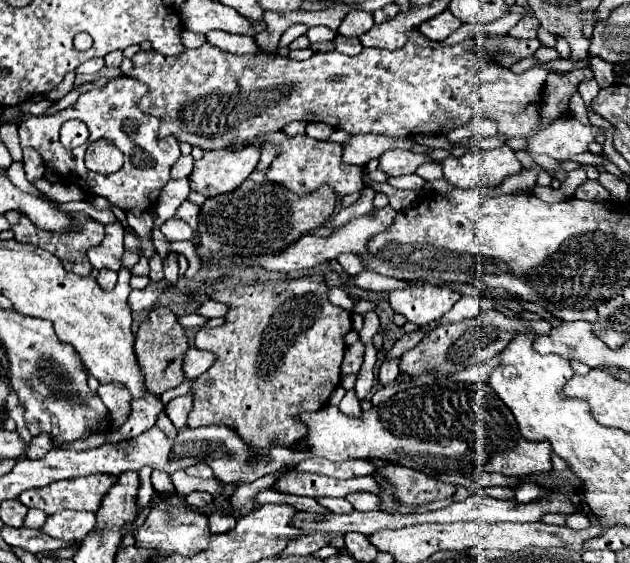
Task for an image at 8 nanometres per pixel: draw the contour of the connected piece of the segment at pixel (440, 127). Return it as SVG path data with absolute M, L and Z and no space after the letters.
M338 36L334 44L336 50L326 54L314 54L310 60L304 62L296 62L284 56L270 58L264 52L256 52L254 56L238 56L230 52L220 52L216 46L210 44L202 44L194 50L184 50L178 56L160 56L148 50L138 52L132 58L132 70L128 76L148 86L148 94L144 94L138 100L138 108L160 120L158 134L162 138L174 136L178 142L188 142L190 146L198 146L202 150L218 150L234 144L256 142L264 134L278 132L294 120L324 122L348 134L416 136L446 134L452 128L466 124L474 114L480 114L484 118L498 122L498 134L508 134L508 138L526 138L528 146L524 150L528 154L548 154L564 162L576 154L588 152L588 142L594 142L598 134L604 134L604 130L596 126L584 126L572 116L554 120L542 132L534 130L540 126L542 120L542 88L550 72L540 66L530 68L524 74L514 74L512 70L496 68L496 64L488 64L472 52L468 52L468 48L472 48L472 40L436 48L420 48L408 40L406 46L400 50L362 50L362 42L358 38L346 36Z

